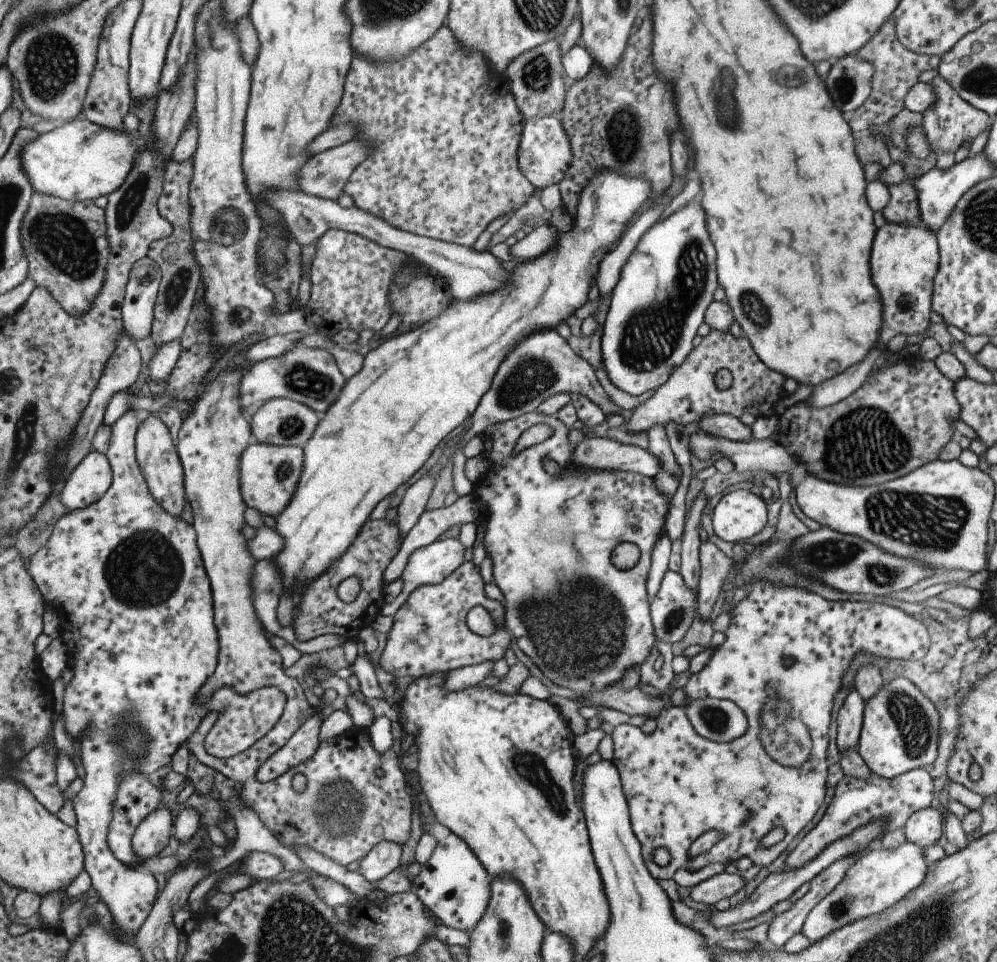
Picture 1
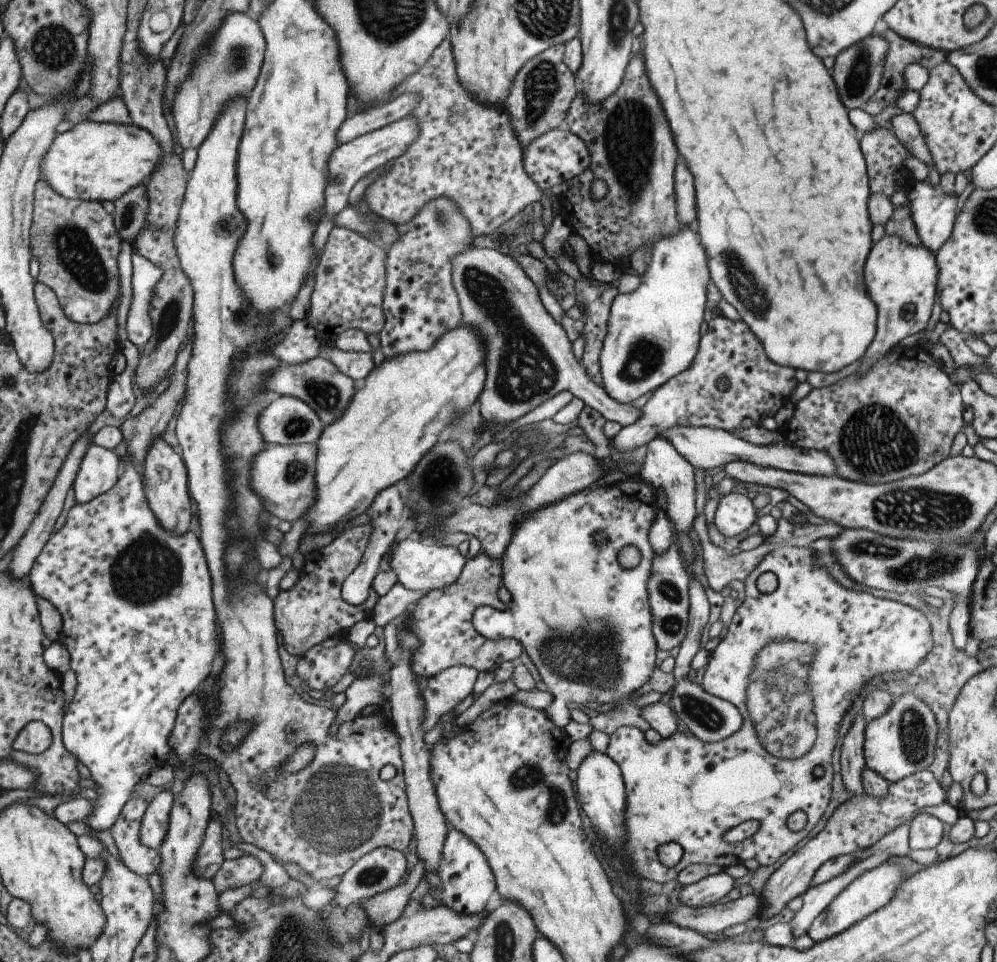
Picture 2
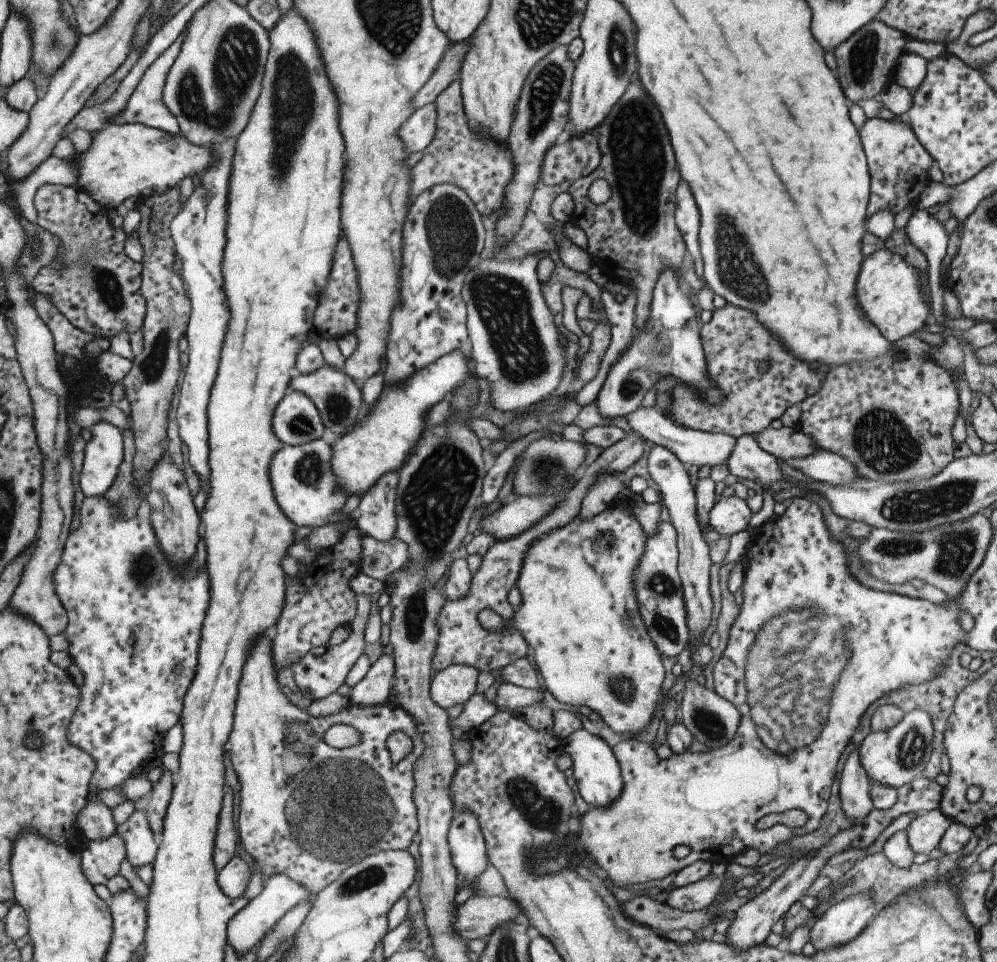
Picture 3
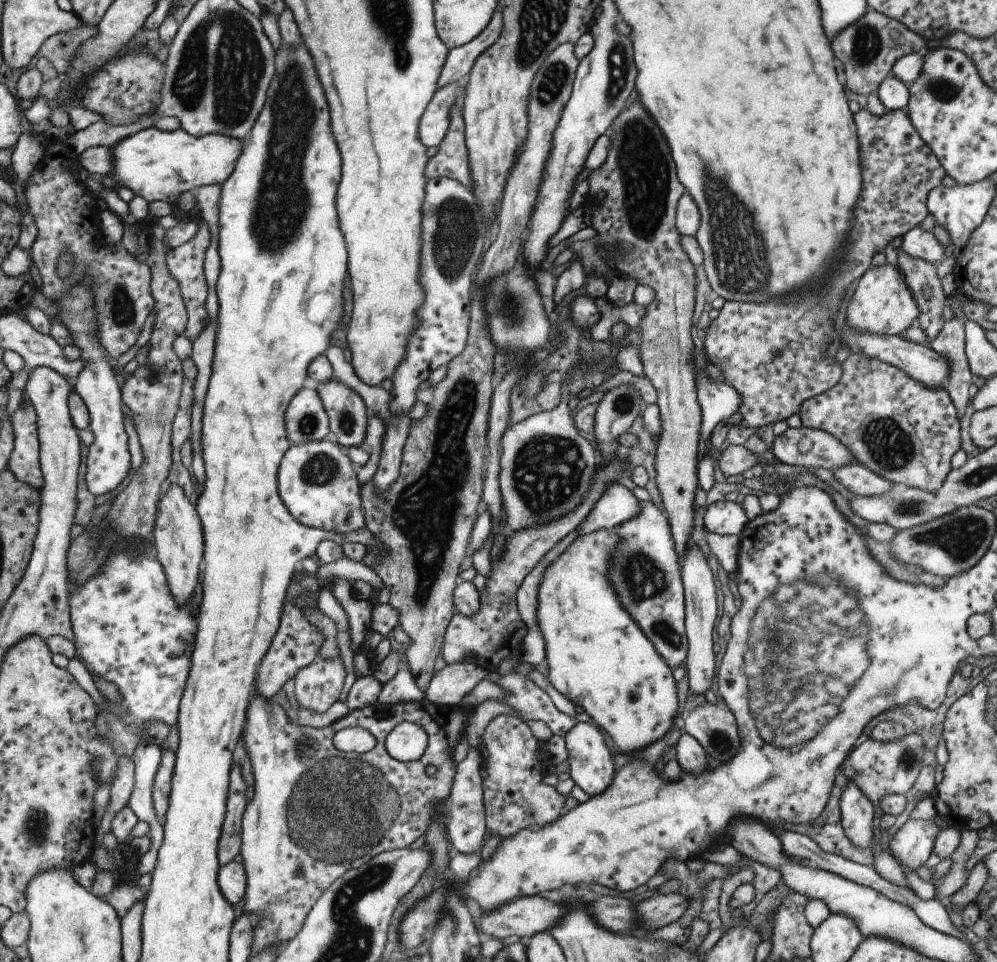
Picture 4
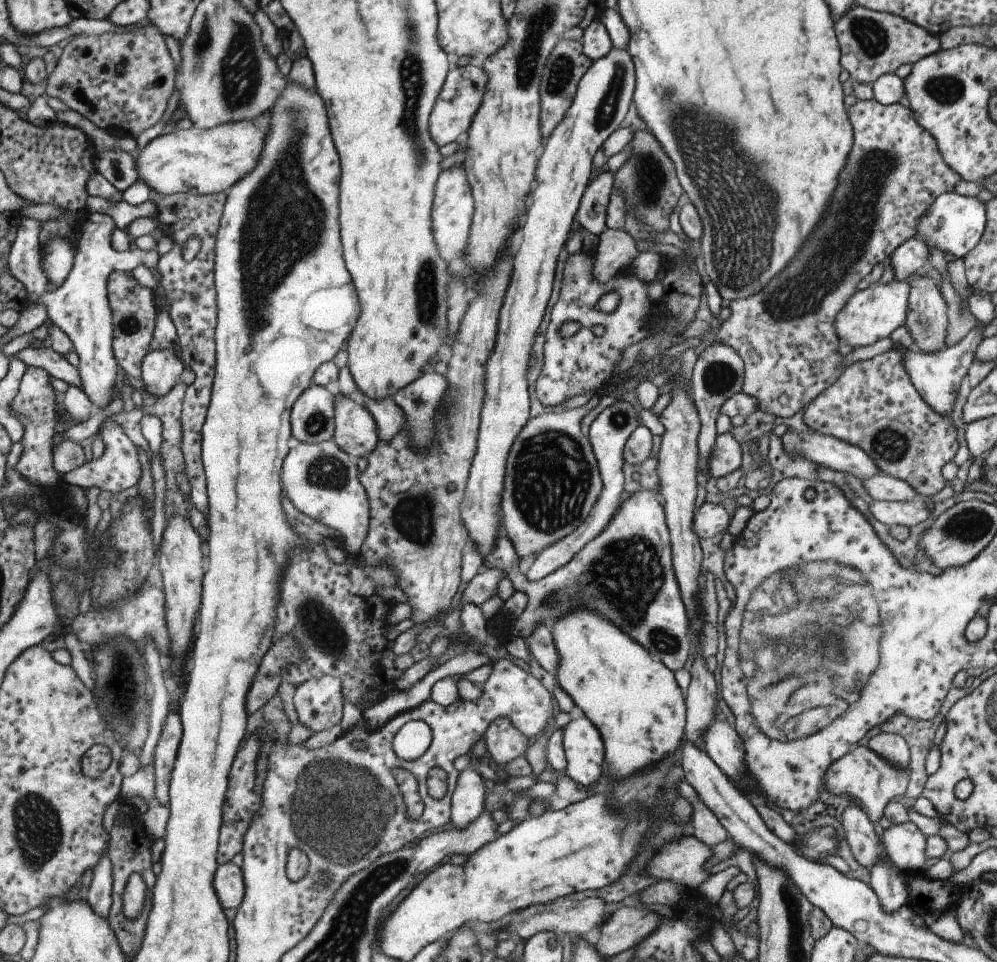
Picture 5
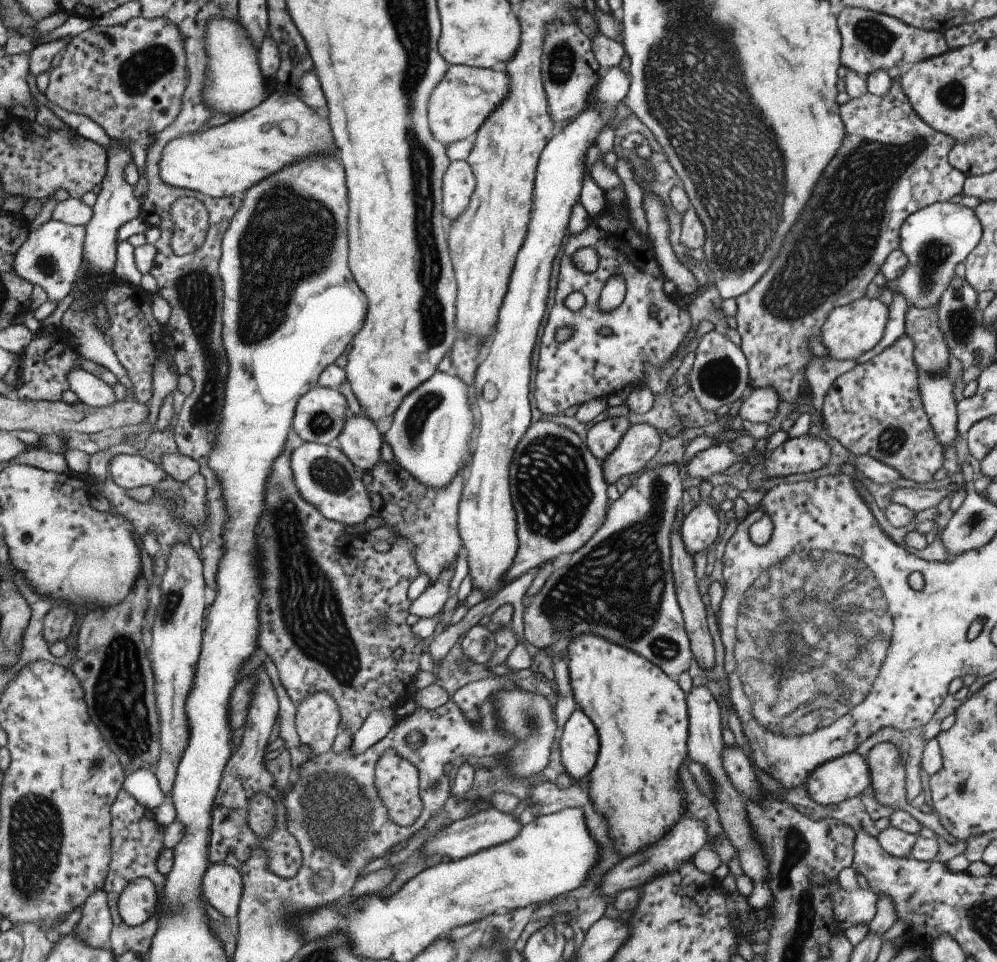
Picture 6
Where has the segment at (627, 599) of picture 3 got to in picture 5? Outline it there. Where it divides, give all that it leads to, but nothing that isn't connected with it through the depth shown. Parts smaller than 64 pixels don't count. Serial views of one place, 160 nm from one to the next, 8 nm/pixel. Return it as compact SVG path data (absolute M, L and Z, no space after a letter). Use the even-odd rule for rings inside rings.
M584 608L570 611L548 626L558 654L555 674L558 686L581 709L587 720L600 734L607 765L607 776L616 781L631 776L639 770L653 766L681 746L684 738L686 706L673 672L661 663L655 663L649 652L635 640L627 638L620 628L615 628L597 613Z

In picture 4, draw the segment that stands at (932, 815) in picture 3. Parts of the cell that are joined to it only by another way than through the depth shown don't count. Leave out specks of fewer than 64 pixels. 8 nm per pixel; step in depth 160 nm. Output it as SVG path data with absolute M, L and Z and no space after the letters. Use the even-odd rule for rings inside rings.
M907 820L890 840L890 855L903 866L915 871L932 852L939 828L934 820Z

